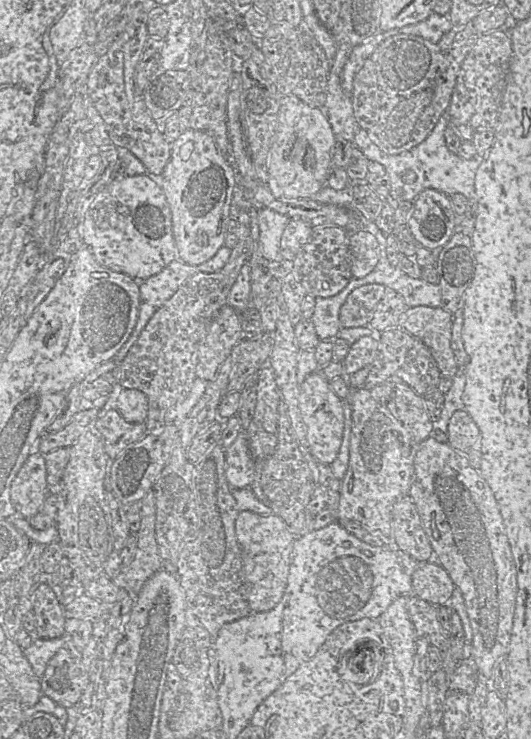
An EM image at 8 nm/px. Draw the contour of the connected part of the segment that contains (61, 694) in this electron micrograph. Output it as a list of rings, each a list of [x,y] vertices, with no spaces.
[[[70,640],[49,660],[40,678],[43,695],[65,708],[78,703],[89,683],[89,674]]]

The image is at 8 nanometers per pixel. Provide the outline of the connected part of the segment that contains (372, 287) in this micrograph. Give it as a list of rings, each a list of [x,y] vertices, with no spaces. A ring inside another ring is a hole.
[[[367,284],[354,289],[346,298],[340,309],[340,324],[345,328],[366,327],[373,317],[375,308],[386,294],[387,289],[382,284]]]

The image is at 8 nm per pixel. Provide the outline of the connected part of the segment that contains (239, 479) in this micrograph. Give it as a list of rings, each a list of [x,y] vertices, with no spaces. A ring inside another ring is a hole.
[[[240,432],[226,450],[226,478],[232,489],[249,488],[257,480],[256,463],[250,454],[246,432]]]

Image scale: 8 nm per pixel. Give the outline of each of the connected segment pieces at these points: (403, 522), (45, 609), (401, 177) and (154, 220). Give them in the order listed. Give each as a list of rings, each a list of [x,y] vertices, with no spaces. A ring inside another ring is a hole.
[[[409,496],[403,497],[394,506],[392,541],[394,547],[407,553],[418,563],[426,563],[434,558],[417,507]]]
[[[37,582],[33,591],[32,611],[36,616],[36,632],[39,638],[54,639],[65,633],[63,606],[53,588],[46,582]]]
[[[444,111],[430,135],[419,145],[400,154],[388,154],[371,141],[367,132],[358,127],[353,144],[360,149],[370,161],[382,164],[390,178],[389,196],[392,202],[414,201],[425,189],[432,188],[448,196],[461,193],[467,199],[467,204],[476,202],[475,178],[481,164],[479,157],[463,159],[458,154],[448,150],[444,132],[449,126],[449,114]]]
[[[147,174],[112,179],[86,208],[79,233],[101,265],[125,273],[139,284],[178,259],[165,194]]]

